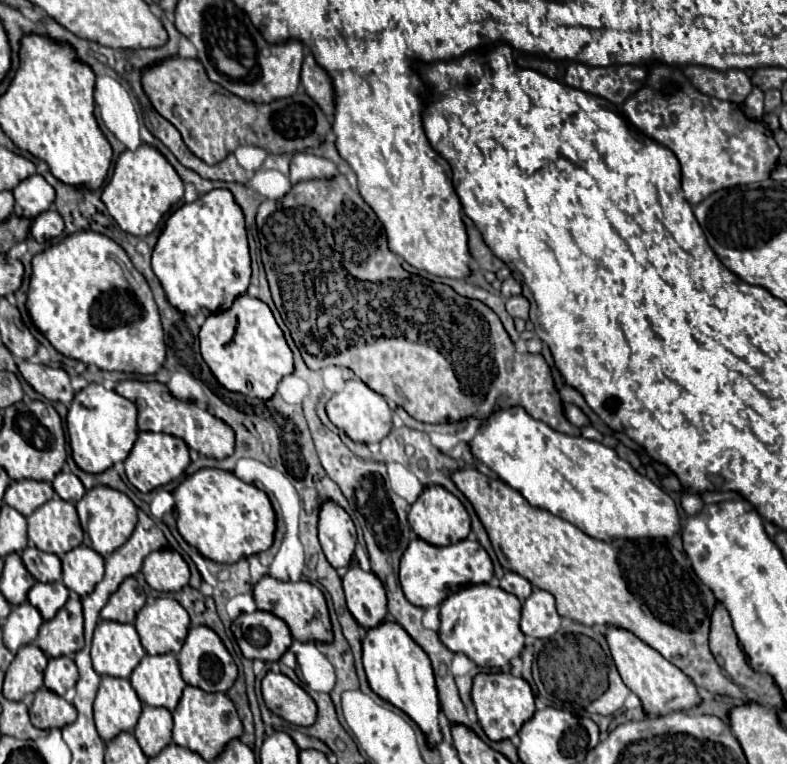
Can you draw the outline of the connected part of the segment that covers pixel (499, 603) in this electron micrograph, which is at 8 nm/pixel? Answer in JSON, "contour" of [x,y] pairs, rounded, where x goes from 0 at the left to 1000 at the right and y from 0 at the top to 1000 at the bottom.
{"contour":[[[601,764],[560,788],[558,835],[573,853],[586,853],[611,874],[637,874],[665,851],[665,827],[659,822],[662,788],[657,780],[621,764]]]}

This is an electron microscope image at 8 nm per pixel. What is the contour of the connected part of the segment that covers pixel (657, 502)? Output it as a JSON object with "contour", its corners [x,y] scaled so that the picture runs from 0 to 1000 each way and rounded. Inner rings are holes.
{"contour":[[[662,531],[619,545],[596,586],[604,602],[662,644],[675,662],[736,688],[753,704],[845,704],[863,696],[863,675],[853,649],[822,623],[809,620],[779,586],[741,571],[708,565],[693,552],[675,547]]]}

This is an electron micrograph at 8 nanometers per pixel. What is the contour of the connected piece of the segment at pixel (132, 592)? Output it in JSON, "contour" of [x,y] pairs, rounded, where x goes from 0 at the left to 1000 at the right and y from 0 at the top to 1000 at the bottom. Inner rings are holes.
{"contour":[[[159,757],[154,767],[139,780],[136,791],[128,798],[131,812],[146,812],[146,814],[172,814],[172,804],[184,791],[184,775],[174,764],[172,757]]]}

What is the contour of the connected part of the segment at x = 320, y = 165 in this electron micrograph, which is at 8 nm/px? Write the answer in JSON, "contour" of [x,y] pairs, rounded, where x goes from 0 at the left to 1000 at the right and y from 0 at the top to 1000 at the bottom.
{"contour":[[[377,199],[370,207],[370,230],[367,236],[372,241],[382,236],[395,236],[395,233],[421,233],[428,228],[428,220],[421,209],[405,207],[393,199]]]}

